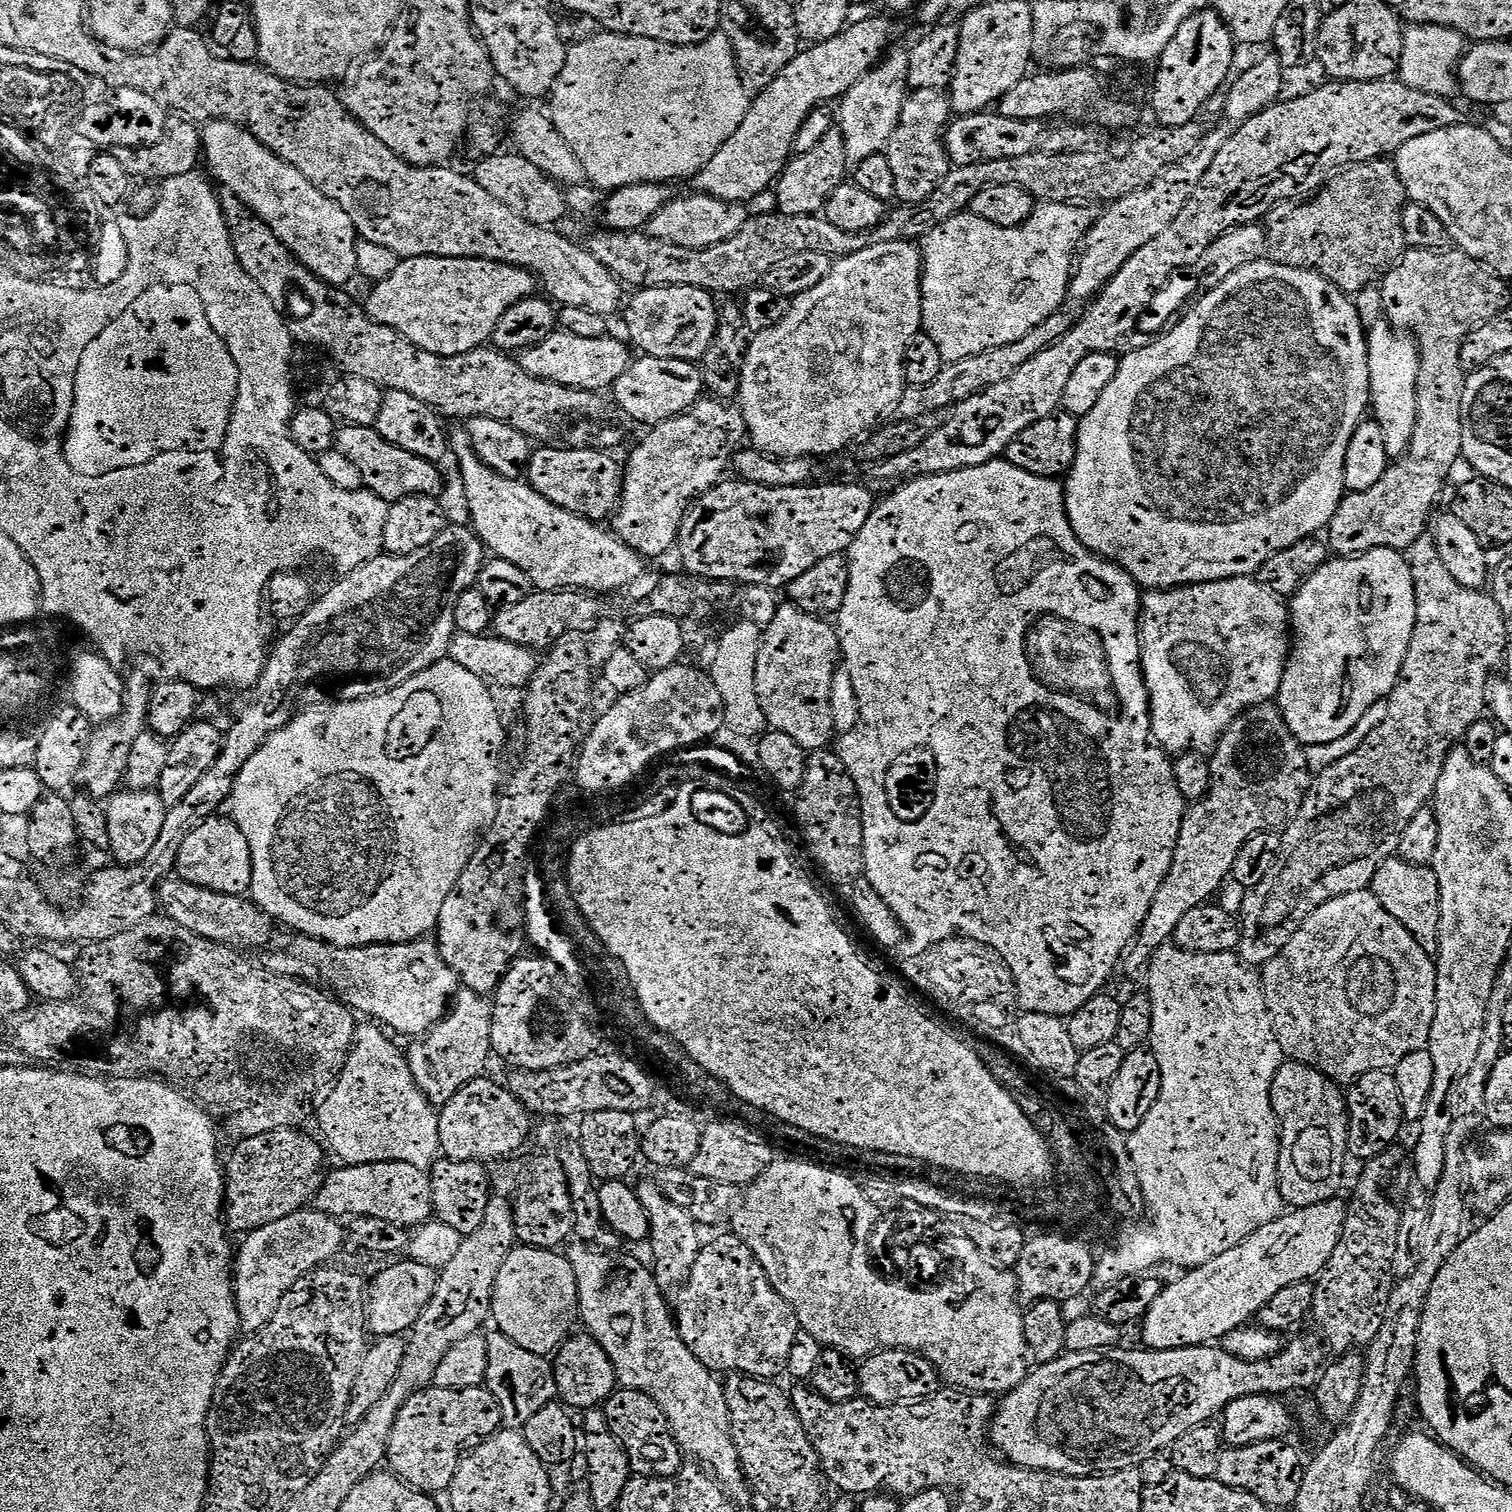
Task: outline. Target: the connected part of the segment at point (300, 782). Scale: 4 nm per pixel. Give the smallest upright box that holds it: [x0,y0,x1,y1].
[230,659,504,948]

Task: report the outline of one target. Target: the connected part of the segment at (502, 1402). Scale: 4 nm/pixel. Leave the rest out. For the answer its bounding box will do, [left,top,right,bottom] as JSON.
[482,1330,557,1429]

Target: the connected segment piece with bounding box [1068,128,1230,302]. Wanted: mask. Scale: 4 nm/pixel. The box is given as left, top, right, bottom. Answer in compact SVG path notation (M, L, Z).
M1216 128L1207 133L1202 141L1202 150L1179 160L1177 164L1171 164L1166 171L1158 174L1152 184L1146 188L1140 188L1129 196L1120 200L1113 200L1108 208L1099 217L1093 219L1092 226L1085 234L1082 247L1078 252L1078 259L1074 264L1072 280L1068 283L1068 300L1091 301L1097 297L1108 284L1108 280L1118 274L1120 268L1136 250L1140 250L1146 242L1150 242L1162 230L1182 214L1188 199L1194 194L1196 187L1202 182L1210 162L1216 156L1216 152L1230 135L1229 129Z

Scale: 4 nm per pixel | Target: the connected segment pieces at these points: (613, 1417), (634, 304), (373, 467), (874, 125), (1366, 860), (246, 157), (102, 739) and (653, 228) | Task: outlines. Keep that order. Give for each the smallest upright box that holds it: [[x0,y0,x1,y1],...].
[[602,1387,686,1480],[622,285,720,361],[335,425,444,504],[838,47,909,166],[1238,534,1508,966],[202,120,358,286],[82,676,153,802],[646,194,750,248]]

